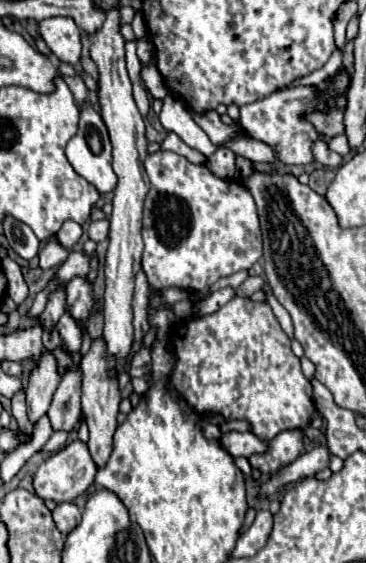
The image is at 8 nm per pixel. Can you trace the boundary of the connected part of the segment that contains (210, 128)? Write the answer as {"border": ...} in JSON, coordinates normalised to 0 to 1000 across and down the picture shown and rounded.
{"border":[[[568,197],[568,201],[530,201],[530,215],[557,229],[557,236],[574,243],[585,258],[601,258],[623,247],[645,243],[645,222],[612,222],[601,215],[596,197]]]}

